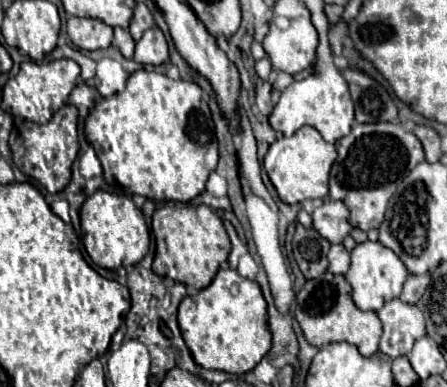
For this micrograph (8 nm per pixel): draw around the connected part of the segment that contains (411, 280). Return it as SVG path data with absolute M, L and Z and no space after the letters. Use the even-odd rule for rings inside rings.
M428 273L426 275L410 275L404 283L404 291L402 291L400 299L406 301L406 303L412 303L412 305L418 305L428 285L430 285L430 275Z

